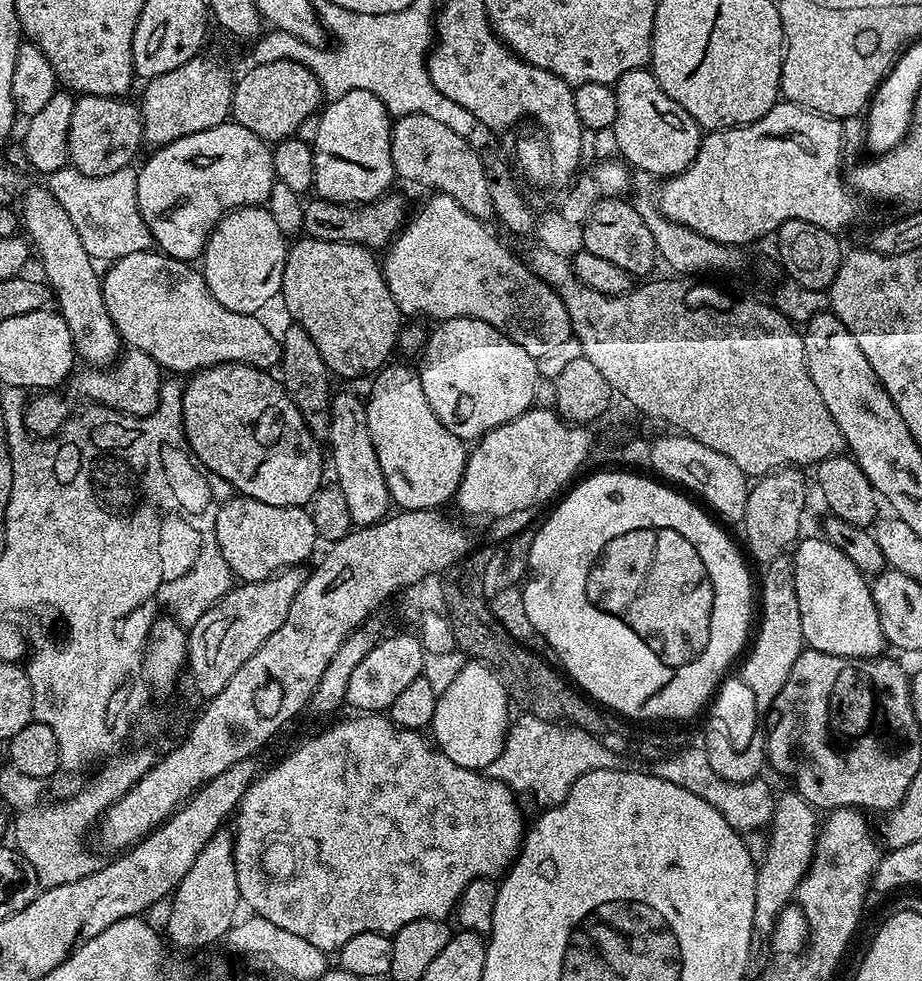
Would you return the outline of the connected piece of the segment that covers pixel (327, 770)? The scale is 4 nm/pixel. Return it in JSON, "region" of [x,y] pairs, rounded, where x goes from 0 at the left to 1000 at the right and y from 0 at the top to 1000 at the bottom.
{"region":[[[386,728],[383,731],[383,734],[373,734],[336,751],[305,779],[297,780],[291,788],[287,786],[274,795],[254,829],[254,879],[261,918],[268,925],[270,922],[277,933],[297,940],[297,944],[306,944],[306,948],[315,948],[315,952],[323,952],[323,956],[332,956],[336,964],[345,964],[345,968],[352,972],[368,971],[369,966],[384,956],[384,952],[413,950],[426,955],[432,948],[436,948],[436,944],[445,944],[445,940],[450,938],[486,938],[501,907],[505,907],[510,899],[518,895],[541,894],[554,882],[564,870],[570,847],[570,836],[568,840],[568,832],[560,821],[561,808],[544,797],[505,781],[497,781],[497,777],[488,777],[488,773],[478,769],[463,753],[460,755],[456,746],[431,742],[420,729]]]}

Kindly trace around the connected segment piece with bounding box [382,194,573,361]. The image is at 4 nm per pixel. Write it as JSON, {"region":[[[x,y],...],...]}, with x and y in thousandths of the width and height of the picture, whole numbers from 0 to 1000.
{"region":[[[476,198],[465,199],[465,204],[452,214],[451,217],[441,221],[440,227],[430,238],[424,249],[421,250],[414,261],[414,272],[416,274],[416,286],[419,292],[423,292],[423,300],[427,300],[427,308],[434,313],[435,319],[439,323],[447,322],[450,318],[457,318],[460,322],[465,322],[469,328],[478,326],[487,326],[488,324],[497,324],[504,322],[505,324],[514,324],[527,328],[531,332],[536,332],[544,340],[549,340],[549,345],[553,345],[557,349],[562,349],[562,353],[566,353],[566,357],[570,357],[570,361],[575,361],[582,368],[590,361],[598,361],[605,357],[607,353],[613,352],[614,348],[621,344],[620,329],[618,328],[618,320],[614,316],[614,312],[610,308],[610,304],[600,294],[594,291],[591,285],[584,283],[577,278],[577,274],[573,272],[567,264],[564,265],[533,236],[526,225],[518,223],[514,218],[510,218],[497,210],[497,206],[487,200]]]}

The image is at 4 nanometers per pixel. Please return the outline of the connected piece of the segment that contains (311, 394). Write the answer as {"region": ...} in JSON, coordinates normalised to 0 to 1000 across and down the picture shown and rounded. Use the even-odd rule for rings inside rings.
{"region":[[[317,328],[313,331],[308,343],[303,344],[302,386],[307,391],[312,405],[319,410],[319,414],[323,414],[323,422],[328,422],[328,426],[339,444],[351,451],[356,448],[356,439],[360,433],[358,418],[362,403],[362,394],[360,396],[359,391],[361,388],[358,386],[354,369],[349,369],[349,361],[345,361],[345,353],[341,353],[341,345],[336,345],[336,340],[332,340],[332,336],[328,336],[325,330]]]}

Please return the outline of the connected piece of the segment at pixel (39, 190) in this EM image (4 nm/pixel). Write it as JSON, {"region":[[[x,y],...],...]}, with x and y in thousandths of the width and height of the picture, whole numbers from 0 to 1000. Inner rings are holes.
{"region":[[[47,187],[28,193],[26,200],[24,196],[20,204],[20,219],[38,260],[39,257],[43,260],[43,269],[48,272],[47,284],[55,294],[60,313],[76,336],[84,364],[101,375],[125,371],[132,359],[132,348],[115,316],[110,278],[104,278],[105,270],[100,261],[93,259],[93,251],[89,251],[89,243],[85,243],[80,226],[76,226],[63,202],[59,202]]]}

